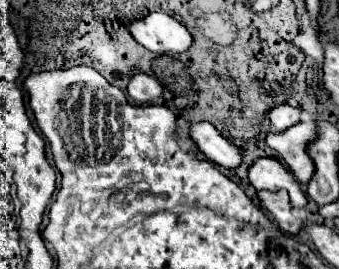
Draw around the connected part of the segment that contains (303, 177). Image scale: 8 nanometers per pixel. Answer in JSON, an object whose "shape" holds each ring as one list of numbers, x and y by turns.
{"shape":[[302,117,302,123,290,127,290,131,268,133,266,145,276,149,280,157,286,161,290,171,300,183,308,183,314,173,314,163,306,155,306,143,316,137,316,123,312,119]]}

